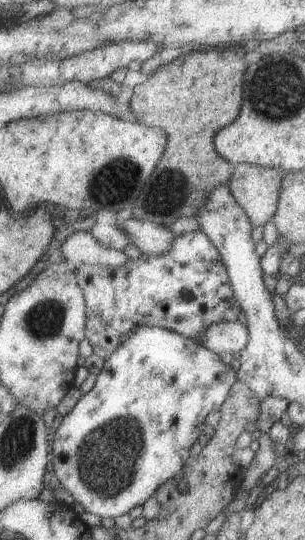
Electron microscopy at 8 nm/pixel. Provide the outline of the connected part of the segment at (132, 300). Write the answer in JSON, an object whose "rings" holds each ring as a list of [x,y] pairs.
{"rings":[[[202,228],[176,237],[172,241],[172,248],[164,254],[142,254],[137,259],[128,259],[126,264],[119,267],[81,265],[76,267],[76,272],[87,298],[87,340],[94,353],[105,361],[118,350],[125,336],[142,327],[164,327],[199,342],[206,333],[207,326],[224,321],[238,321],[243,310],[222,253]]]}

